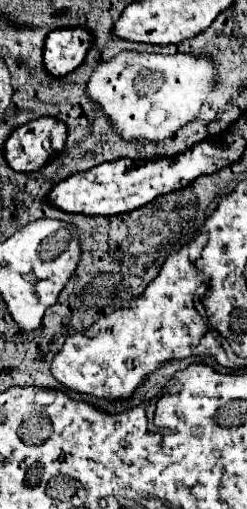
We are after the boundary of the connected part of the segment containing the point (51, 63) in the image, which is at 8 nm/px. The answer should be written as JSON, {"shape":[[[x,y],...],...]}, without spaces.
{"shape":[[[59,28],[49,32],[43,48],[45,68],[53,76],[65,76],[81,66],[95,36],[83,28]]]}

